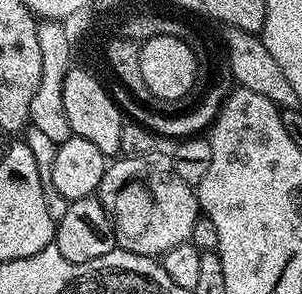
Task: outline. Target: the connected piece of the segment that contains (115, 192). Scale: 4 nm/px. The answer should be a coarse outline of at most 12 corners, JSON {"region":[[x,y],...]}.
{"region":[[160,151],[107,166],[116,246],[162,258],[190,242],[196,190]]}

